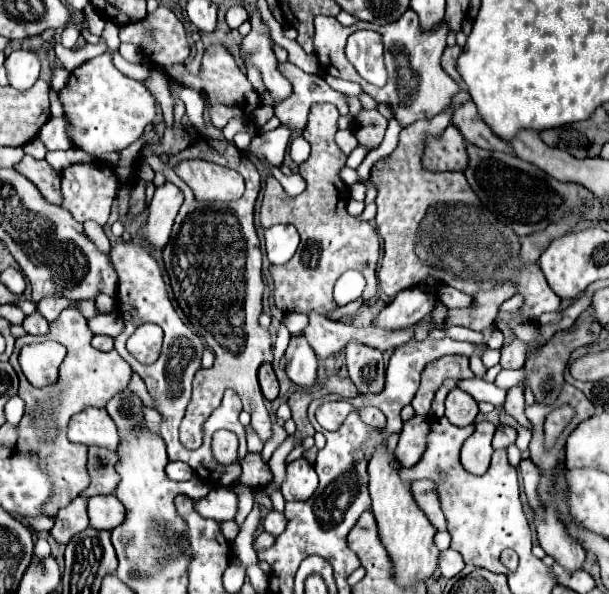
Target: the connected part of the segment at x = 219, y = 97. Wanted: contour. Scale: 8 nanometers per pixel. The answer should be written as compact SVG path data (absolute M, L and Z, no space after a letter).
M211 45L205 51L203 61L201 61L201 69L199 69L197 75L191 75L183 65L173 65L173 67L165 69L165 75L175 79L175 81L181 81L185 87L191 87L191 89L205 93L211 123L217 125L219 129L225 127L233 119L233 115L239 115L241 119L249 119L249 115L261 105L257 91L253 89L253 85L249 83L245 73L237 67L235 59L227 53L227 49L223 45Z

